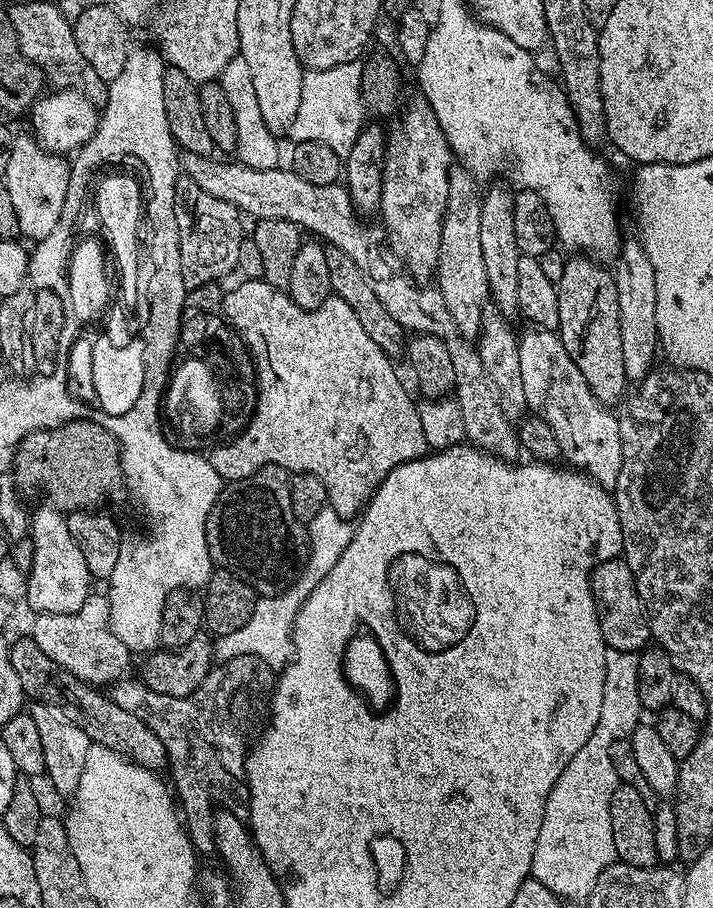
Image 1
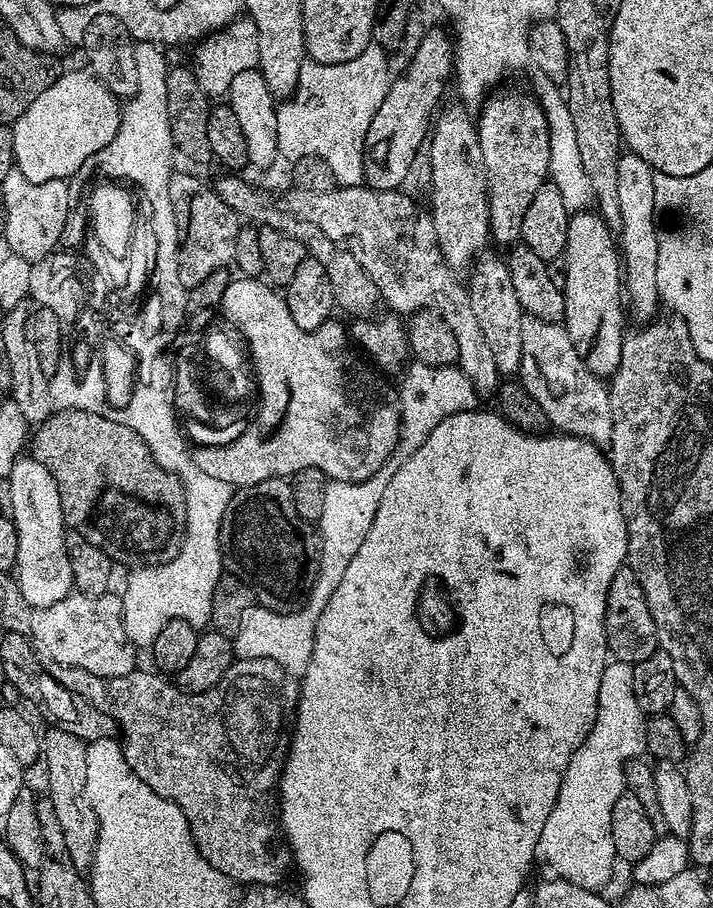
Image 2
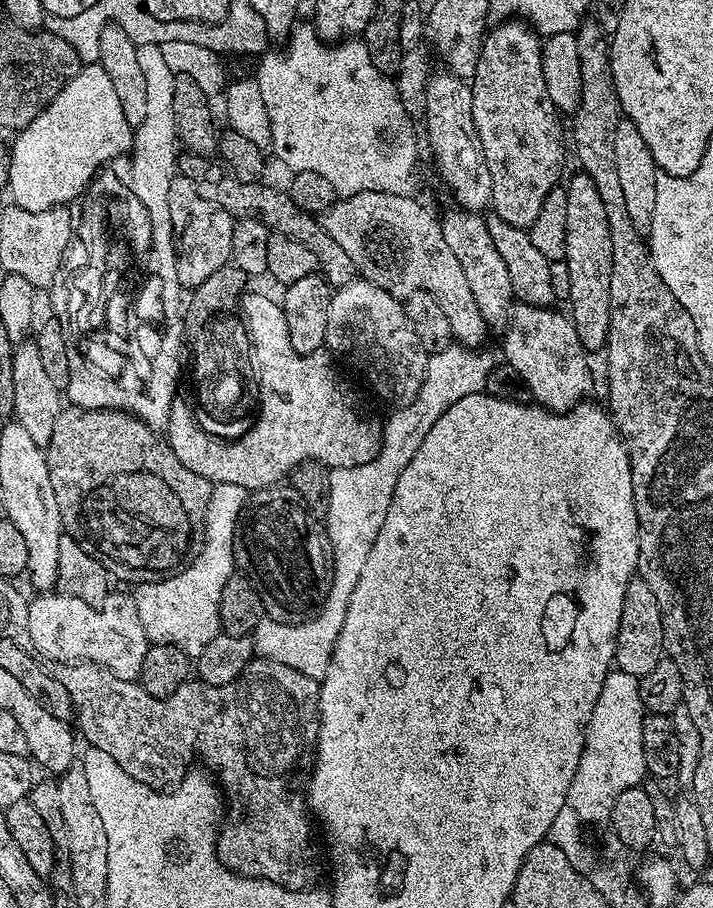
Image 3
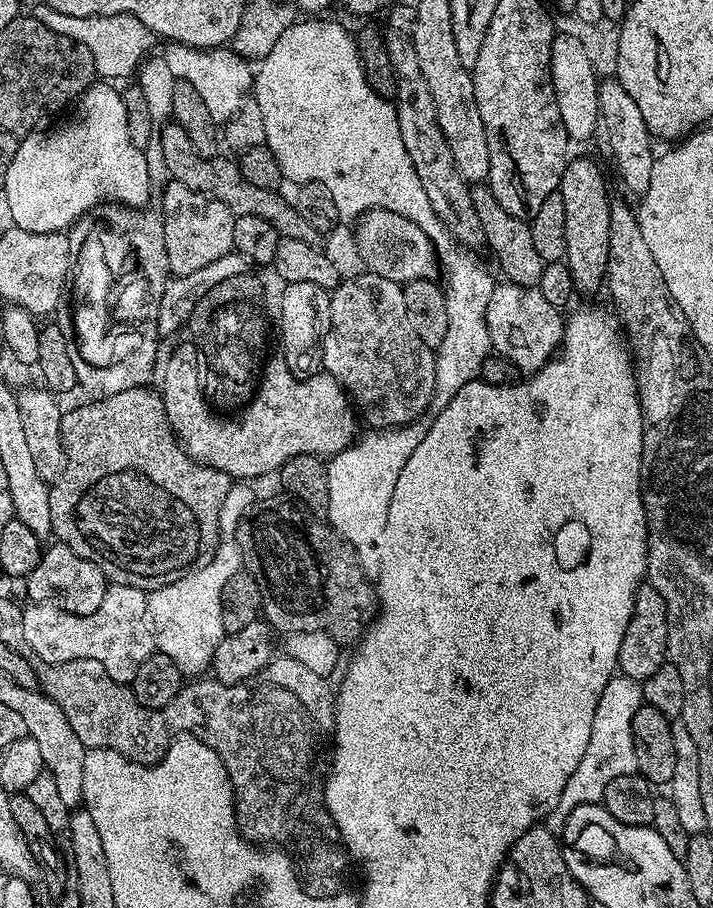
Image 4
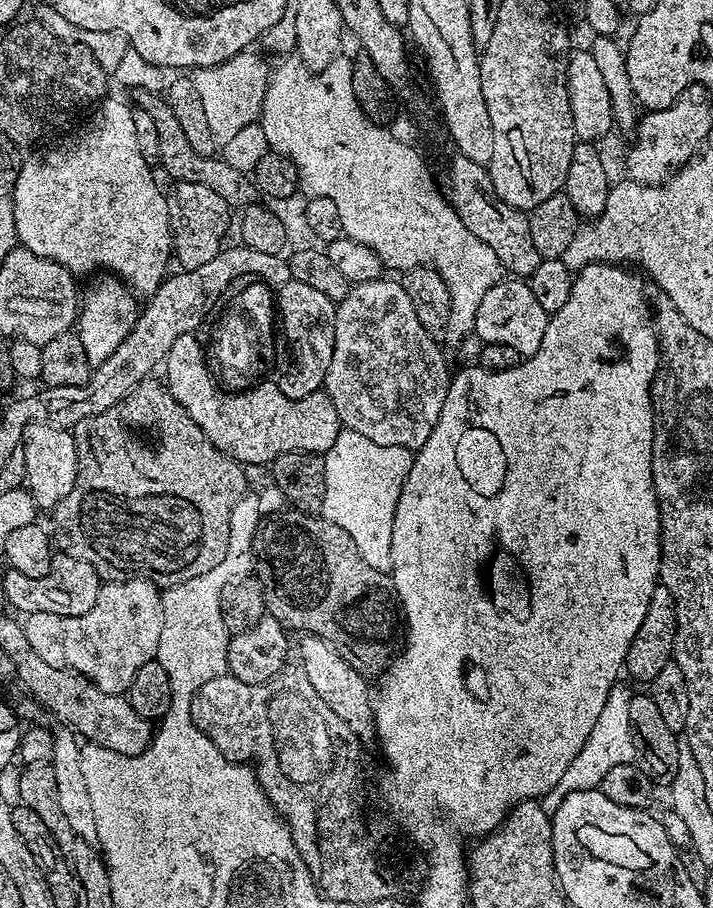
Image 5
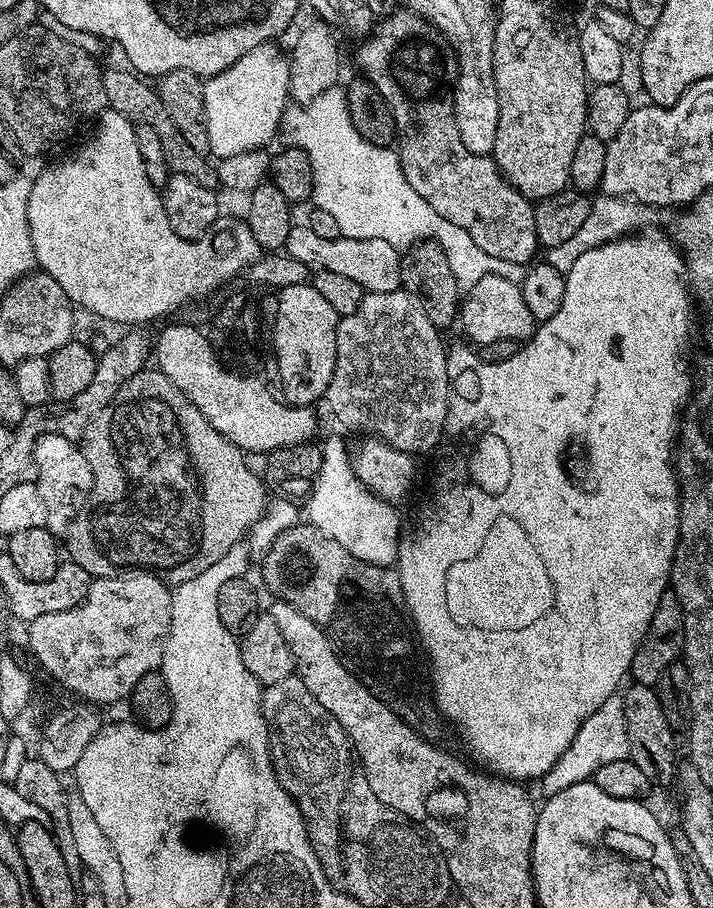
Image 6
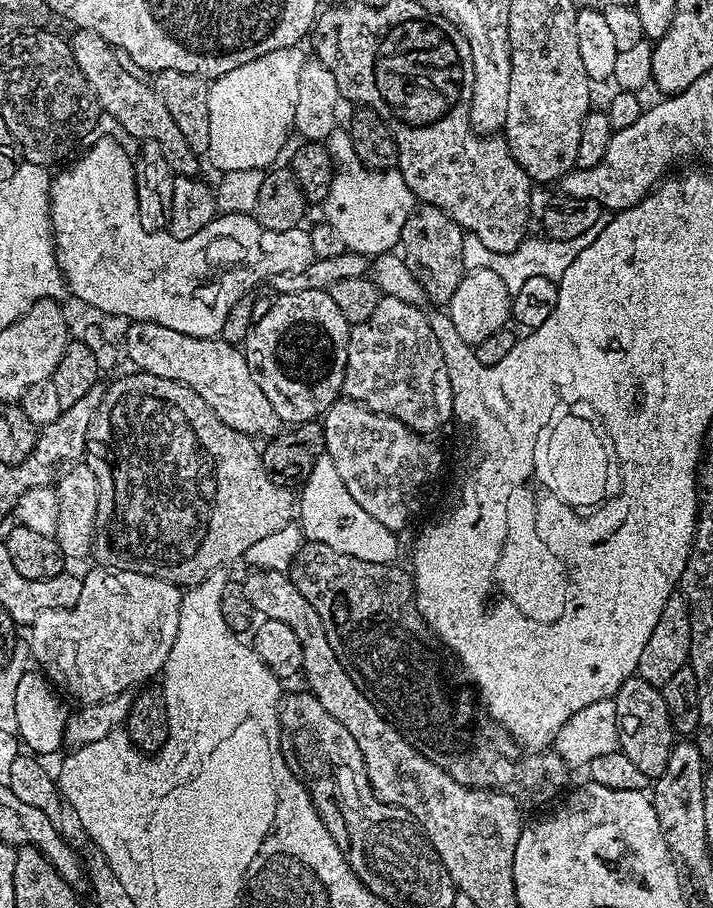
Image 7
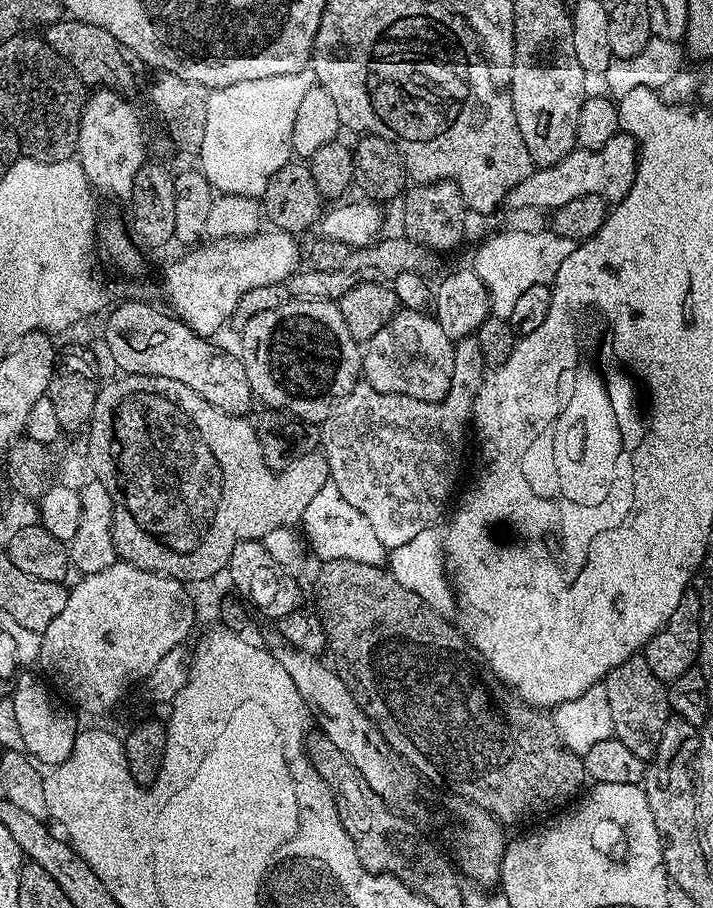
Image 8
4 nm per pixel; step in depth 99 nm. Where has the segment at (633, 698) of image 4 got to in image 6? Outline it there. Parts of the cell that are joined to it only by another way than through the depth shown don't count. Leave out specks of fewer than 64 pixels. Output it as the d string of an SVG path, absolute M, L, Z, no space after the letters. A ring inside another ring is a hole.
M617 694L606 698L586 722L574 734L574 742L566 746L566 754L554 762L554 766L544 776L540 777L538 787L540 787L541 797L544 800L554 798L554 794L562 794L566 786L574 786L583 780L592 780L596 771L602 766L607 766L610 762L627 760L630 756L630 738L626 730L626 714L624 713L623 695Z

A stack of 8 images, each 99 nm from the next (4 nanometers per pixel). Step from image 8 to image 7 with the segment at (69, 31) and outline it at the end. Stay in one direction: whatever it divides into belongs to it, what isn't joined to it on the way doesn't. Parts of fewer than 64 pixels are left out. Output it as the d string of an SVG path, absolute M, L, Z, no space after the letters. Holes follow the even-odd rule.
M75 29L70 36L70 45L74 62L78 62L78 70L82 70L82 78L94 90L94 98L98 102L101 113L105 117L120 123L120 128L128 136L133 136L136 142L153 140L158 142L162 150L162 158L166 158L170 170L176 176L199 177L201 157L182 138L174 118L166 111L162 98L152 89L147 79L141 78L132 68L121 65L111 44L102 38L102 34L94 34L94 30ZM136 76L137 77L136 77ZM144 79L144 80L139 80Z

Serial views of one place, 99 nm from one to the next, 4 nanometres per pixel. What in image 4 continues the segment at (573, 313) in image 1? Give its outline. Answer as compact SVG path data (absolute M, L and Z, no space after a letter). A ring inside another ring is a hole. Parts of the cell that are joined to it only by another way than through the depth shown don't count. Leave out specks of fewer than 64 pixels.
M573 155L560 179L559 192L566 202L566 263L577 293L601 291L608 274L610 254L610 210L613 197L608 196L604 172L588 156Z

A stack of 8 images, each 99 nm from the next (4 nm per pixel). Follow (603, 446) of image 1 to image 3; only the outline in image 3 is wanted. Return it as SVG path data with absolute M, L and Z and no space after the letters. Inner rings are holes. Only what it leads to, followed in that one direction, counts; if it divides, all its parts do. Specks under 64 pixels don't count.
M517 303L502 333L503 359L522 374L522 382L535 403L549 412L563 414L591 397L588 395L592 392L592 368L588 365L589 353L578 338L578 330L574 330L565 313L563 316L556 311L555 307L539 308Z

